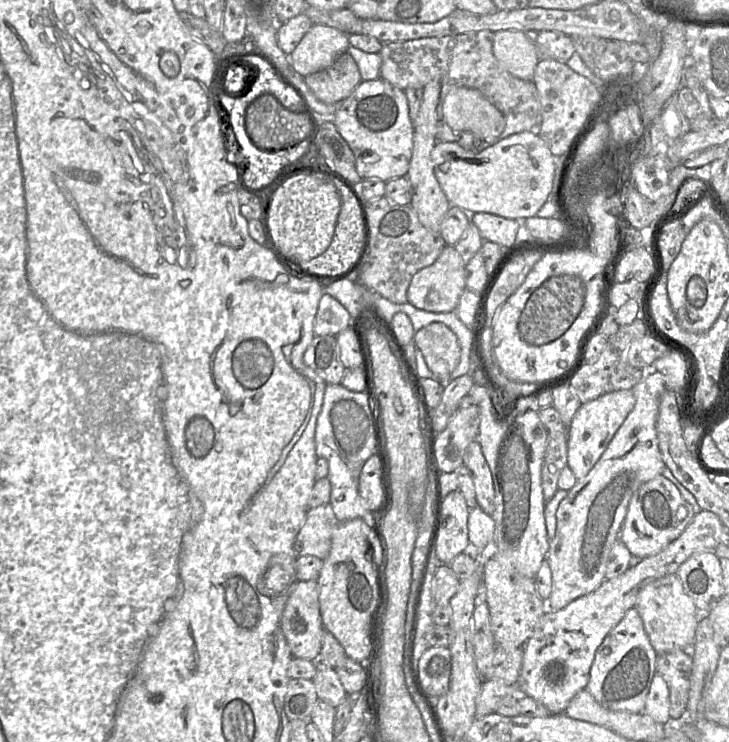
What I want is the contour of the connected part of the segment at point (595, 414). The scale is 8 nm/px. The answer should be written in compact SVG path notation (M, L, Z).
M623 389L603 394L579 406L568 428L567 441L567 466L577 481L590 472L634 405L632 389Z

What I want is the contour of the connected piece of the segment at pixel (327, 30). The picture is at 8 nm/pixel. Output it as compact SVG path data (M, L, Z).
M314 24L304 35L295 50L289 55L293 69L303 77L329 67L349 47L348 36L333 27Z

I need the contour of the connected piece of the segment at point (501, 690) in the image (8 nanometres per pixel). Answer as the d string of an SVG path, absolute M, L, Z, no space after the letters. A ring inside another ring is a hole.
M486 679L482 683L480 694L476 700L477 718L495 713L506 696L522 695L517 685L508 685L500 679Z

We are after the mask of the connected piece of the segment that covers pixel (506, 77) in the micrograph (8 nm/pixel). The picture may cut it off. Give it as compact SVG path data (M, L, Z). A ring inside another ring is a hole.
M480 30L428 37L415 40L383 43L380 51L380 78L394 87L405 90L408 87L424 88L432 80L440 80L441 90L436 108L437 142L457 142L460 147L472 152L480 152L488 146L523 131L539 134L541 128L541 106L538 92L532 80L523 80L511 75L498 62L493 54L493 35L489 30ZM453 86L465 86L479 90L504 115L505 128L494 141L485 141L467 131L454 131L444 121L442 104Z

